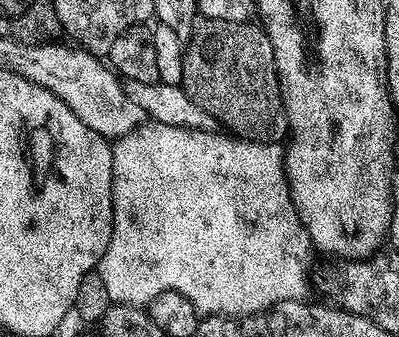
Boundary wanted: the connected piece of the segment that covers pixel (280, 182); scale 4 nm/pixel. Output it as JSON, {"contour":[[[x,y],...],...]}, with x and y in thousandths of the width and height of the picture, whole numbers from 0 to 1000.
{"contour":[[[371,359],[286,424],[278,448],[283,463],[283,534],[278,537],[283,700],[273,712],[273,736],[263,736],[263,760],[248,774],[243,792],[281,899],[358,914],[383,890],[383,878],[416,861],[441,861],[489,905],[501,935],[596,938],[677,923],[694,899],[732,881],[729,858],[737,849],[762,843],[759,774],[769,766],[769,742],[782,739],[779,703],[769,697],[764,677],[749,668],[749,632],[739,623],[729,591],[729,561],[719,552],[712,436],[697,421],[622,421],[586,404],[544,401],[516,389],[434,380],[401,362]]]}

